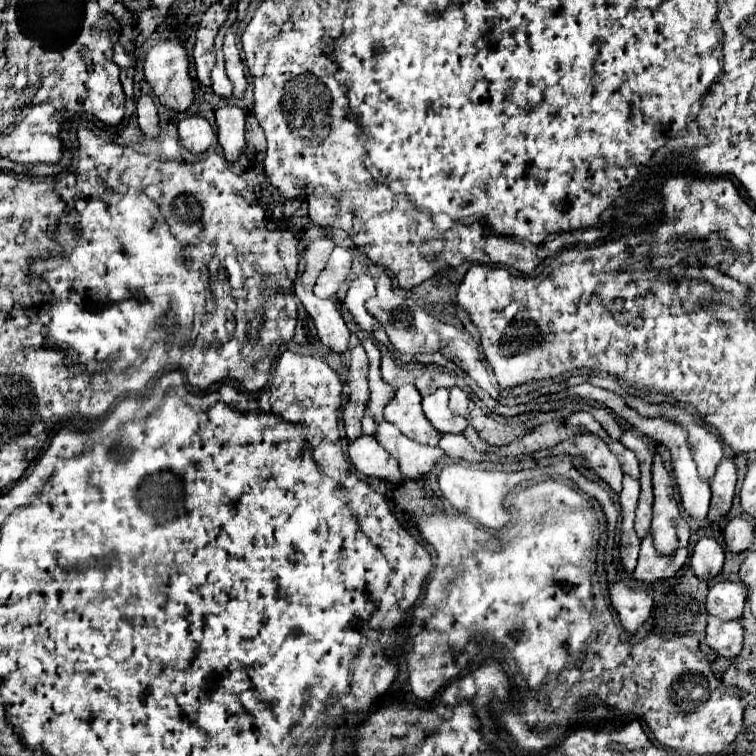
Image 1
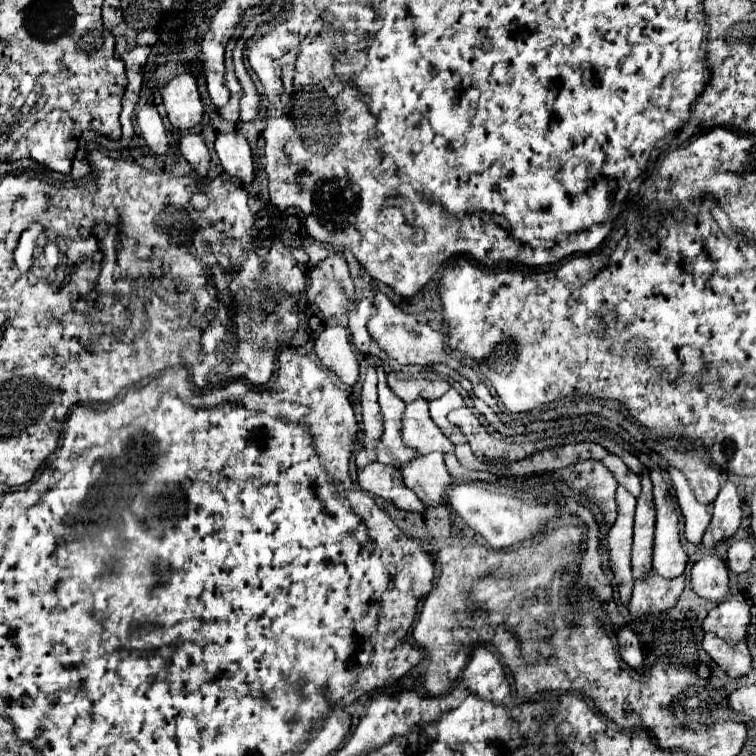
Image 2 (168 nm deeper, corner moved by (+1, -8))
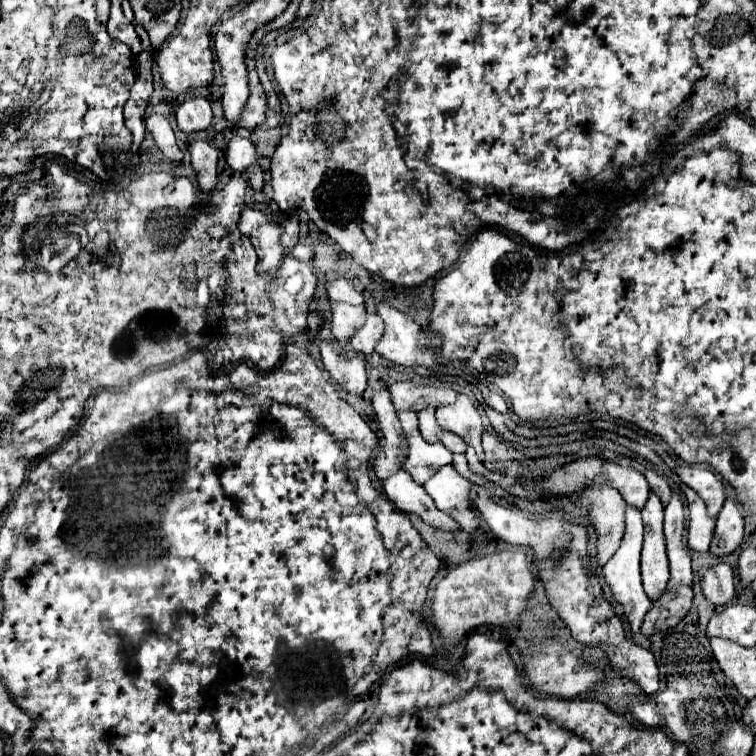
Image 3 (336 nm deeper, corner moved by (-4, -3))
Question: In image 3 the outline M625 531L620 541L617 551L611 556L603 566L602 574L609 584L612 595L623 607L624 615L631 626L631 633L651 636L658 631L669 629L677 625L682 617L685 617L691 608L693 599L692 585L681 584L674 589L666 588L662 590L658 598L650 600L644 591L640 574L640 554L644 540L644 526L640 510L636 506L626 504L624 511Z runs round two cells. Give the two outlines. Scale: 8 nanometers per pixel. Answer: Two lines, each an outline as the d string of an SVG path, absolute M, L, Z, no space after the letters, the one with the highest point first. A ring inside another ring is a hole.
M626 504L624 518L625 531L623 538L620 541L617 551L615 551L605 566L603 566L602 574L610 586L612 595L623 607L624 615L628 620L628 624L631 626L631 633L637 634L640 632L643 618L647 611L649 611L650 606L652 606L652 600L647 597L647 593L644 591L640 574L640 554L644 540L644 526L640 510L636 506Z
M681 584L674 589L662 590L658 598L652 600L652 606L643 618L640 632L651 636L658 631L677 625L691 608L693 599L692 585Z

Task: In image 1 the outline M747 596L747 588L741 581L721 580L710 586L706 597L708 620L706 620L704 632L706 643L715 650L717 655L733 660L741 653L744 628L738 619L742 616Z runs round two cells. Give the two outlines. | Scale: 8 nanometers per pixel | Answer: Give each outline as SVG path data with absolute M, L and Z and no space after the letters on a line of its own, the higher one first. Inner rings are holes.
M721 580L709 588L706 597L708 615L726 621L739 619L747 596L747 588L741 581Z
M708 615L704 630L706 643L715 650L717 655L733 660L741 653L743 630L738 619L726 621L714 615Z

